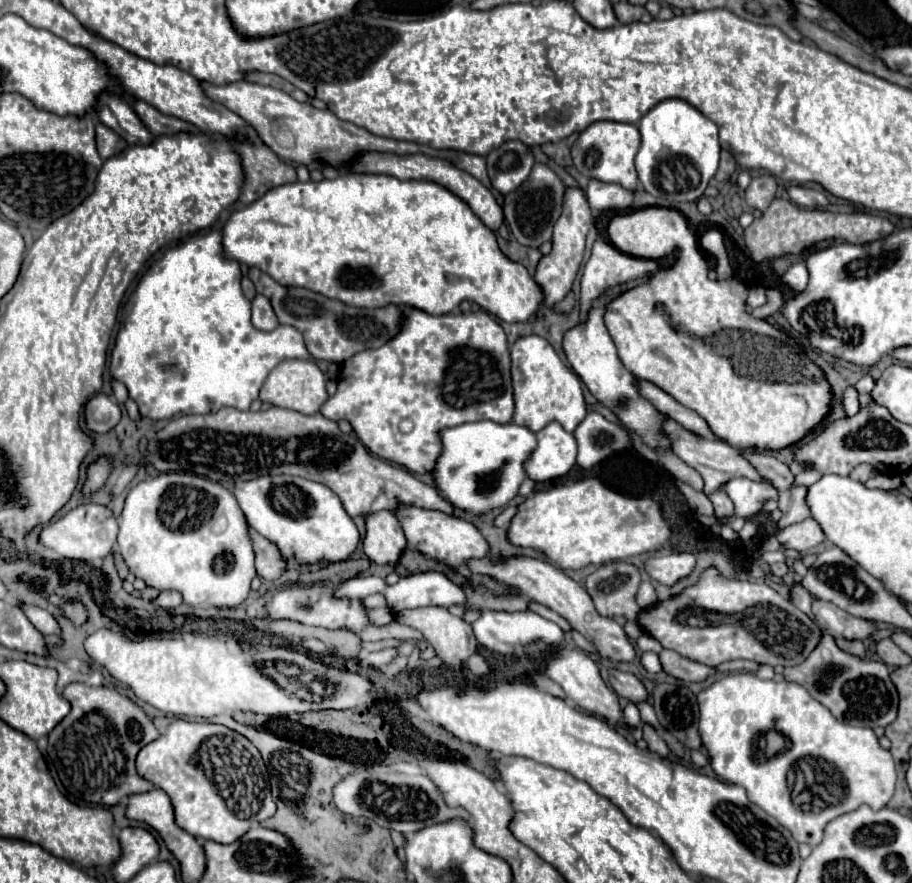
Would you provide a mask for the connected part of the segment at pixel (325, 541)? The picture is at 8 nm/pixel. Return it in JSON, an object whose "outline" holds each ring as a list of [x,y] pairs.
{"outline":[[[263,476],[263,478],[255,478],[251,482],[241,482],[235,484],[233,490],[247,522],[261,534],[265,536],[269,542],[273,542],[283,560],[297,560],[299,564],[317,564],[317,562],[337,562],[337,560],[349,560],[349,556],[355,552],[357,544],[359,544],[359,530],[355,526],[355,522],[351,520],[351,516],[347,514],[343,502],[339,500],[339,496],[323,486],[321,482],[313,482],[313,480],[305,480],[299,476]]]}

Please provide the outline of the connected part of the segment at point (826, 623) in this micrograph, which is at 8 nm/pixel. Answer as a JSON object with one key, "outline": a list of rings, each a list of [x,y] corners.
{"outline":[[[815,600],[813,602],[813,616],[815,616],[815,622],[835,640],[839,640],[839,638],[867,640],[867,638],[873,638],[873,634],[877,632],[875,622],[855,618],[855,616],[839,610],[831,602]]]}

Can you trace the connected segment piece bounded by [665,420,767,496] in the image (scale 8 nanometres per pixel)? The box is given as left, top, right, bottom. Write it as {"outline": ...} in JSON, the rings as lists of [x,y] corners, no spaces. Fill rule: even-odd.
{"outline":[[[669,420],[665,424],[665,432],[673,438],[673,450],[675,454],[689,466],[693,466],[701,478],[705,480],[705,488],[703,492],[707,496],[711,496],[711,492],[715,492],[723,482],[731,480],[731,478],[749,478],[749,480],[755,480],[755,482],[767,482],[757,470],[755,466],[741,454],[741,450],[721,442],[721,440],[707,440],[707,438],[697,438],[695,434],[691,434],[689,430],[685,430],[683,426],[679,426],[677,422]]]}

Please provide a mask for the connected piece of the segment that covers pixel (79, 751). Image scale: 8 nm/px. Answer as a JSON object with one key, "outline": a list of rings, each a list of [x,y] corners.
{"outline":[[[69,684],[63,698],[71,702],[71,712],[49,734],[47,756],[55,764],[65,790],[99,806],[115,806],[123,796],[151,792],[155,786],[137,774],[135,758],[143,746],[159,738],[153,720],[115,688]]]}

